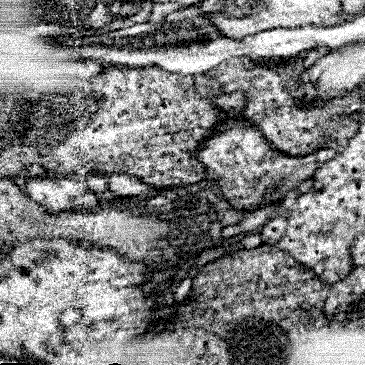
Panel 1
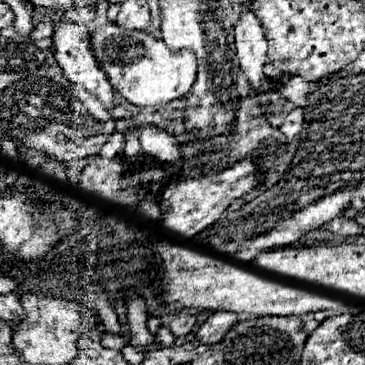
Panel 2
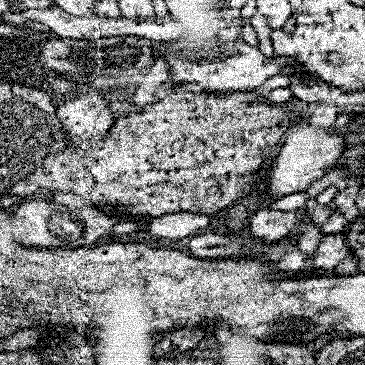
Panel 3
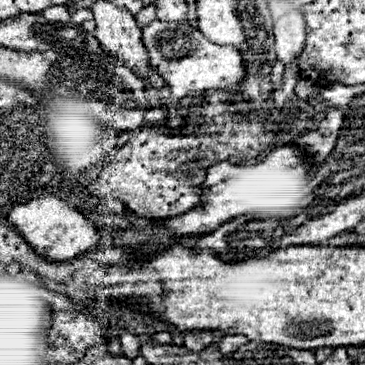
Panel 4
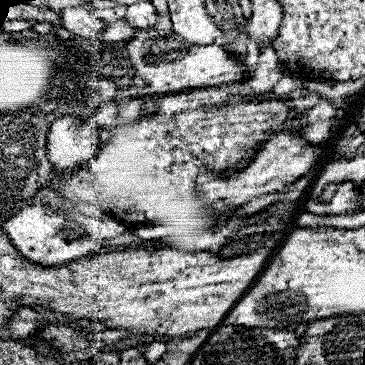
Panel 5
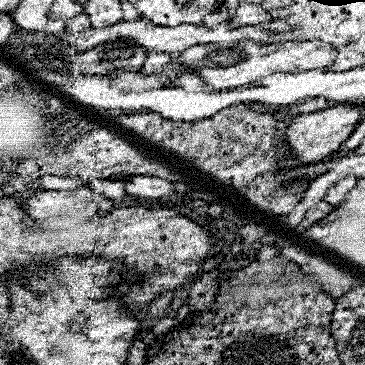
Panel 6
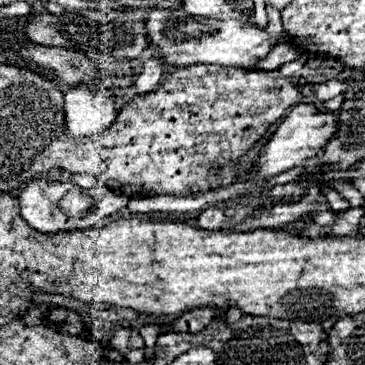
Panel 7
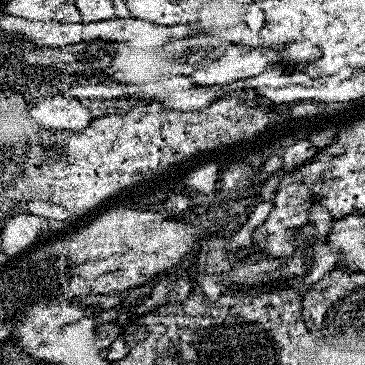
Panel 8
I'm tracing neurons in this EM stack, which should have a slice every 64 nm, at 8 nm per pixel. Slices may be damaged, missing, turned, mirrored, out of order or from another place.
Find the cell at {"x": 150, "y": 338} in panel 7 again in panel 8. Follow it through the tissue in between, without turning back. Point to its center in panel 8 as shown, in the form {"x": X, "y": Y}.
{"x": 118, "y": 349}

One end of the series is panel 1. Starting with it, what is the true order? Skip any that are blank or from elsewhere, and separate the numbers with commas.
1, 6, 8, 3, 7, 5, 4, 2

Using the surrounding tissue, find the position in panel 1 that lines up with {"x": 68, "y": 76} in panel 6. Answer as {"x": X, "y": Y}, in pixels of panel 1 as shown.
{"x": 69, "y": 34}

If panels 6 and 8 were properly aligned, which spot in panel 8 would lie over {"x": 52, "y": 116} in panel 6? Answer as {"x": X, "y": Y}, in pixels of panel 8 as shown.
{"x": 29, "y": 142}

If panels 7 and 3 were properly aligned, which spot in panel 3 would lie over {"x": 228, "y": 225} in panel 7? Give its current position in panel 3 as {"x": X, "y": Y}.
{"x": 216, "y": 250}

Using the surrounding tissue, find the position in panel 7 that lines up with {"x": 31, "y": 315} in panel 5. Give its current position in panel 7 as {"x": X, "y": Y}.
{"x": 35, "y": 290}

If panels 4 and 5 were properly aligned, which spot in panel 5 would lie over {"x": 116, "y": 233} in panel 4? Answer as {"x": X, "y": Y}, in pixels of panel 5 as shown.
{"x": 109, "y": 244}

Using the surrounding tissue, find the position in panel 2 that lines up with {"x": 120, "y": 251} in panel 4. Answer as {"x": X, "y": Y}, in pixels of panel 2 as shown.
{"x": 107, "y": 229}

